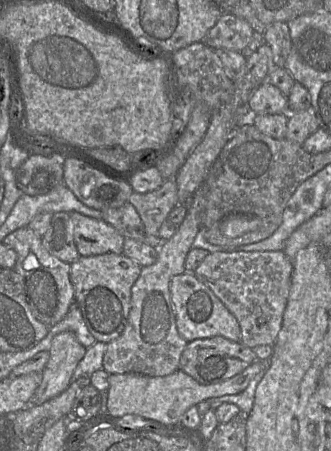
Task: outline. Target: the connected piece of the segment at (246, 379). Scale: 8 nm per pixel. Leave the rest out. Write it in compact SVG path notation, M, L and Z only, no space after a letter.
M256 360L232 378L210 385L198 383L180 369L161 377L150 377L137 373L109 374L108 408L105 417L122 418L126 415L137 415L162 424L181 424L181 417L191 406L196 406L201 401L210 398L244 391L257 374L268 369L268 361Z

